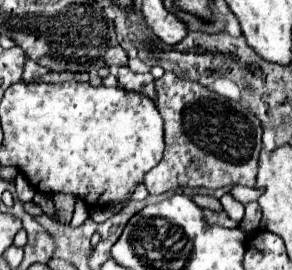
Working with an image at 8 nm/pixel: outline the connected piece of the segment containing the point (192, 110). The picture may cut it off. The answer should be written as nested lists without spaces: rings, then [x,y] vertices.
[[[172,72],[154,80],[156,106],[166,124],[164,158],[144,174],[150,194],[162,194],[170,188],[222,188],[232,184],[254,186],[258,172],[258,154],[262,148],[260,120],[240,102],[232,102],[200,82],[182,80]]]

